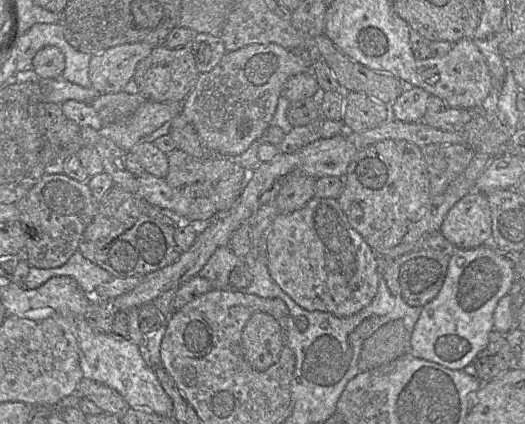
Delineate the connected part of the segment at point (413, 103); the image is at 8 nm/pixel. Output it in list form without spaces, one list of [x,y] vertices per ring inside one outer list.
[[[405,87],[402,94],[389,106],[390,117],[402,122],[422,121],[431,95],[418,87]]]

